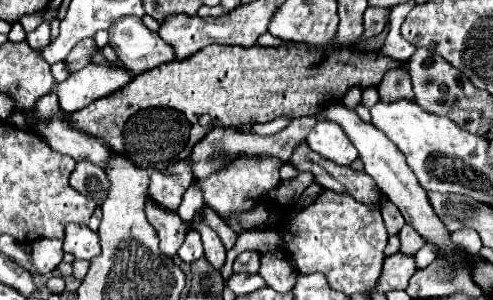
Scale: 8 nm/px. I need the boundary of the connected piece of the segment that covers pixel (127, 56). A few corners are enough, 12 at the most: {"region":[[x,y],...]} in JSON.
{"region":[[141,18],[113,22],[109,44],[133,76],[175,60]]}

